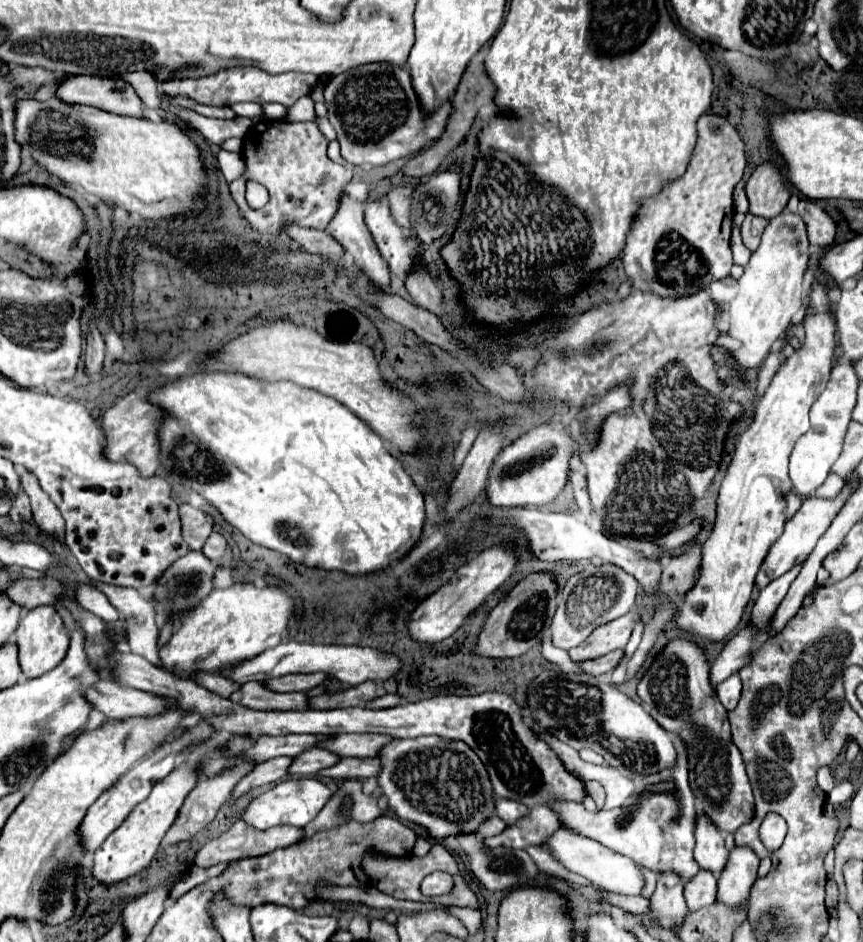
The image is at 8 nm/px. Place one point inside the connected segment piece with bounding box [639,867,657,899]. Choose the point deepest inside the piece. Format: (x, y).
(650, 877)

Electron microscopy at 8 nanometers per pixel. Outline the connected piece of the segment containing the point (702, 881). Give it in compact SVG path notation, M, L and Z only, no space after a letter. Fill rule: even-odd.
M699 871L699 875L685 885L687 907L691 911L709 907L715 903L715 893L717 893L717 877L709 871Z

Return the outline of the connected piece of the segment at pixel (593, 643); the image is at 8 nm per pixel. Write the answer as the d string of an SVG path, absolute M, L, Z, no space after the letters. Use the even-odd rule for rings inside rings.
M633 609L633 611L629 611L629 615L623 615L615 621L609 621L609 623L597 627L597 631L593 631L589 635L589 639L585 639L585 643L581 643L573 651L569 651L571 659L577 663L583 663L589 659L603 657L617 647L625 647L631 637L633 619L639 619L639 617L641 617L639 609Z

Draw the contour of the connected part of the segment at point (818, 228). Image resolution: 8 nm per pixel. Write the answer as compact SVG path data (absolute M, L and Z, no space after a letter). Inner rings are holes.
M801 201L799 217L805 221L807 237L811 245L817 245L821 249L827 249L833 245L835 223L821 207L817 207L813 201Z

